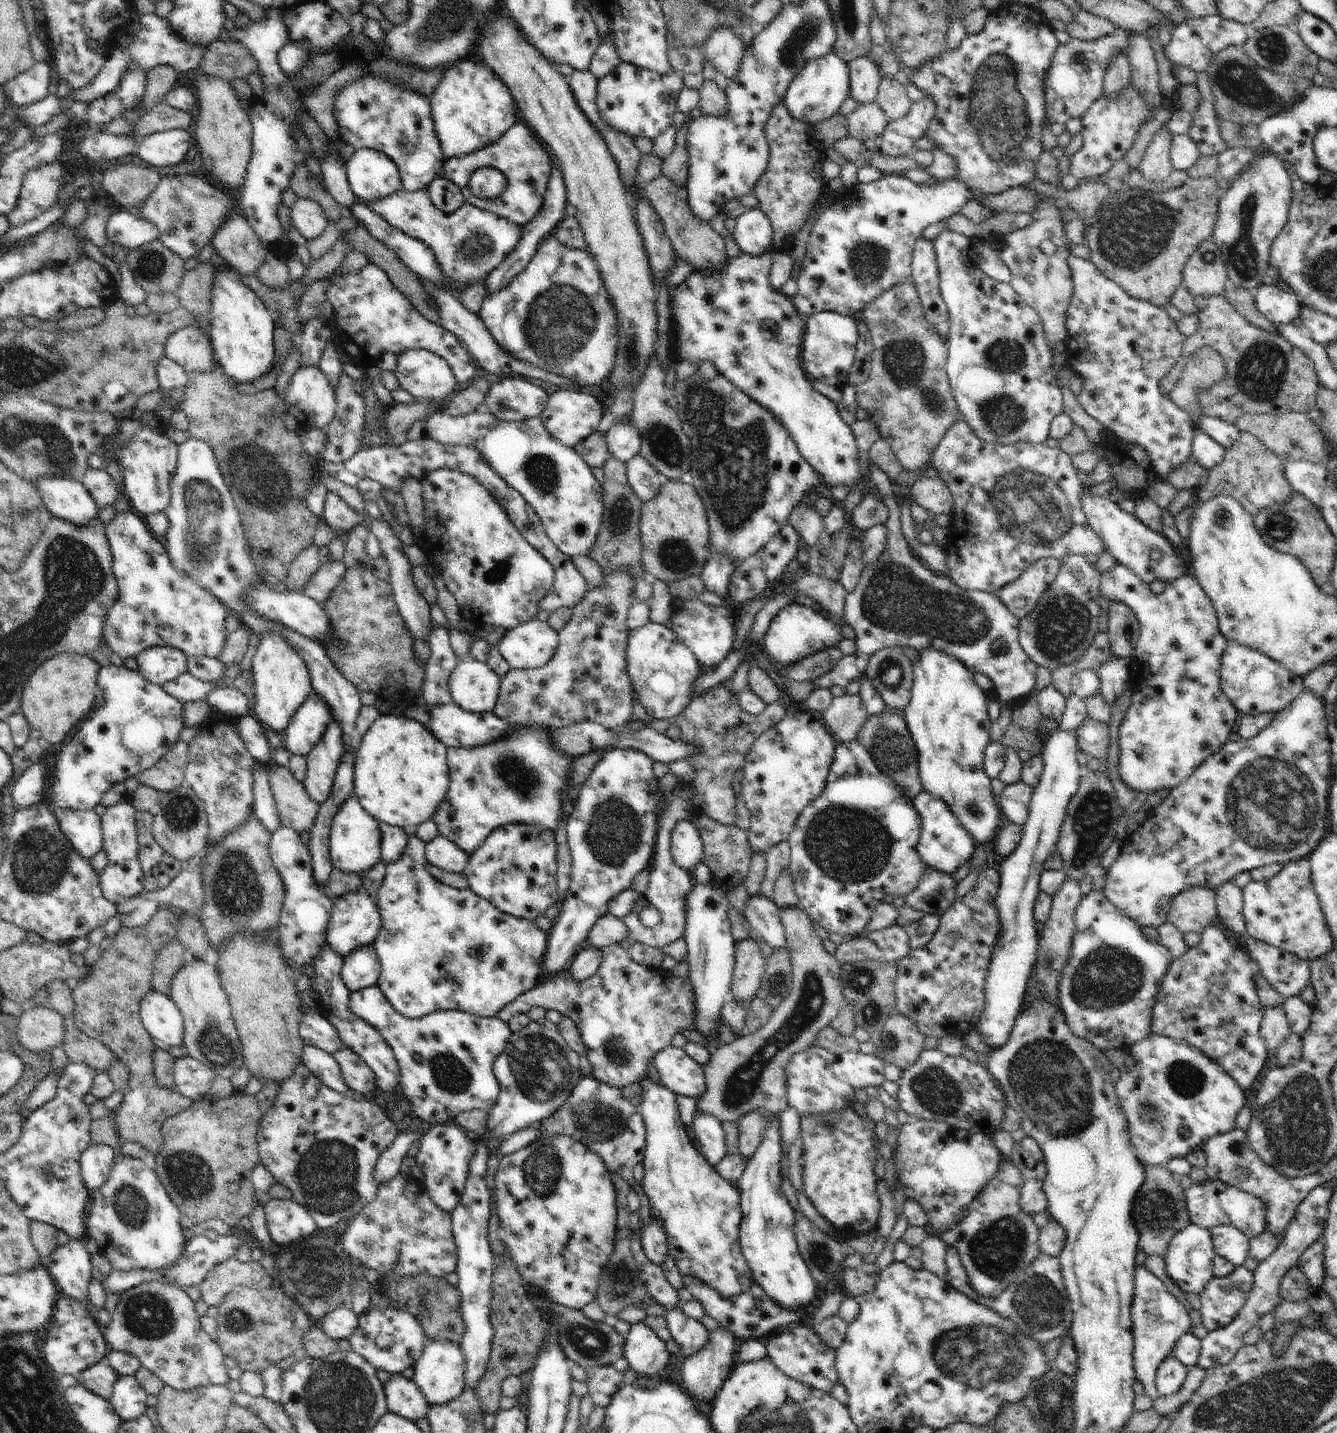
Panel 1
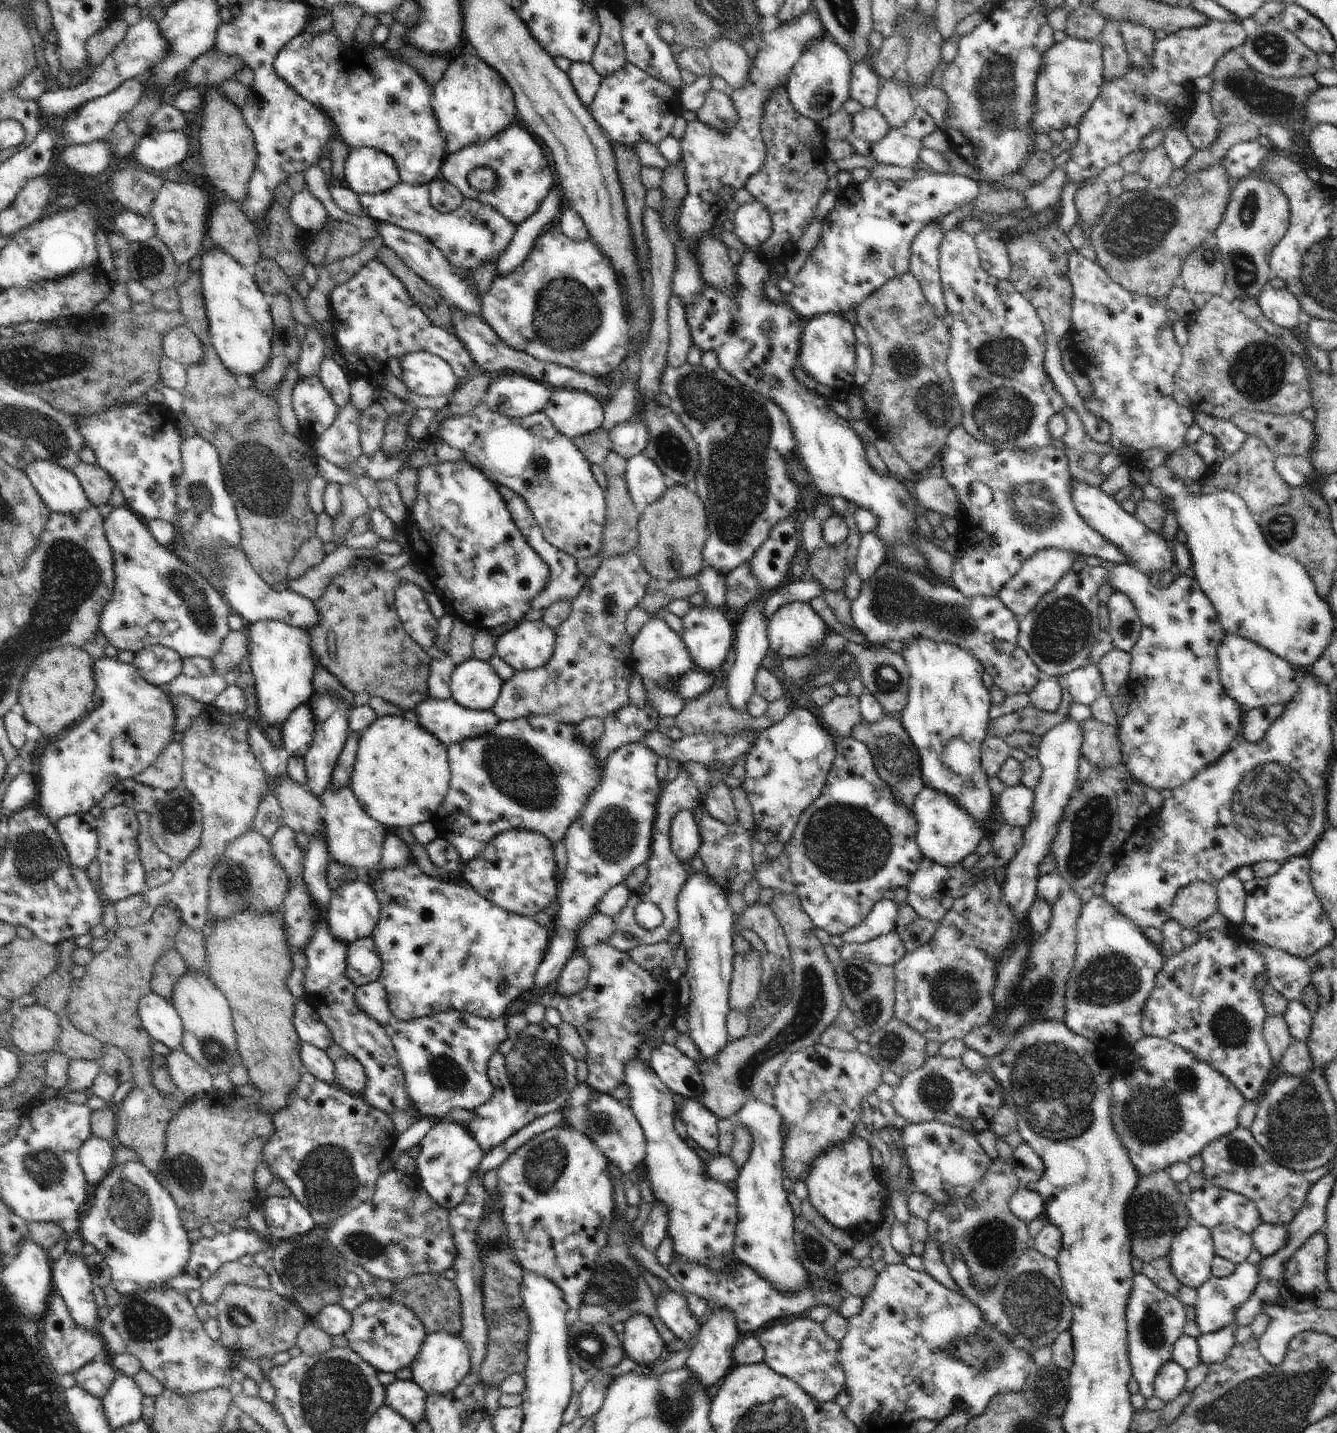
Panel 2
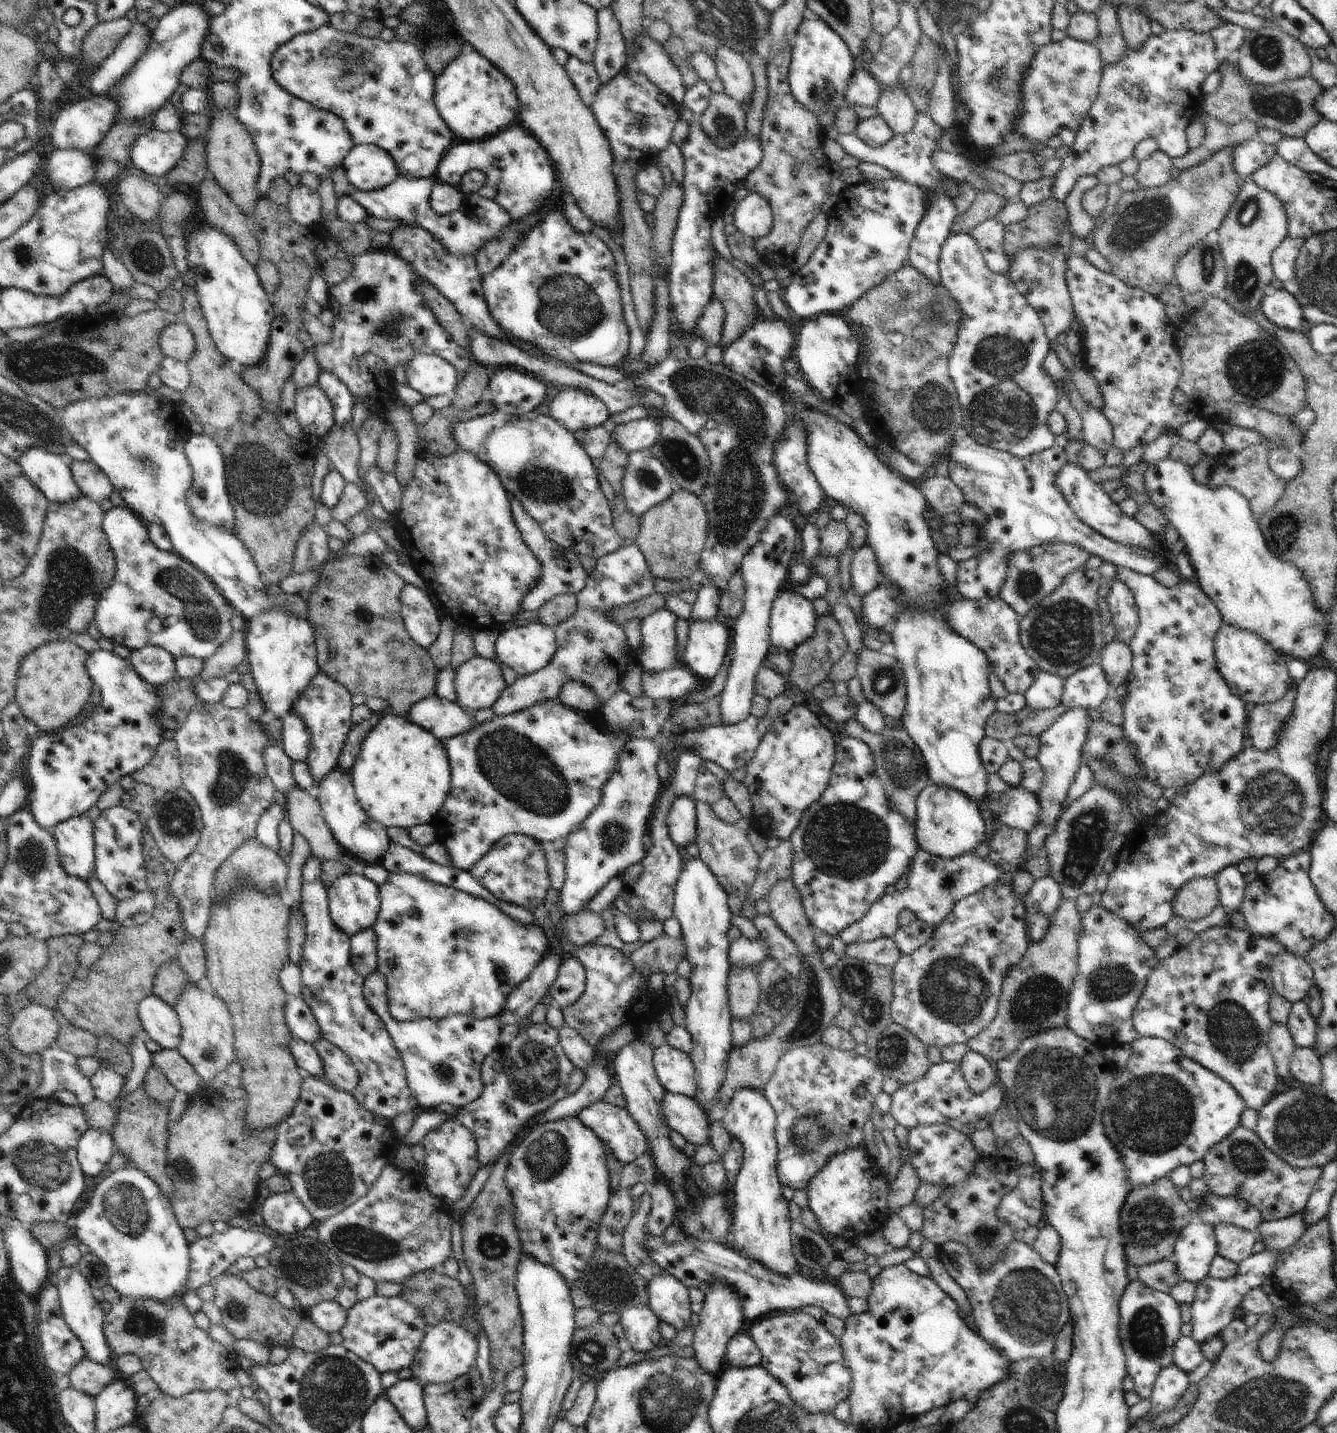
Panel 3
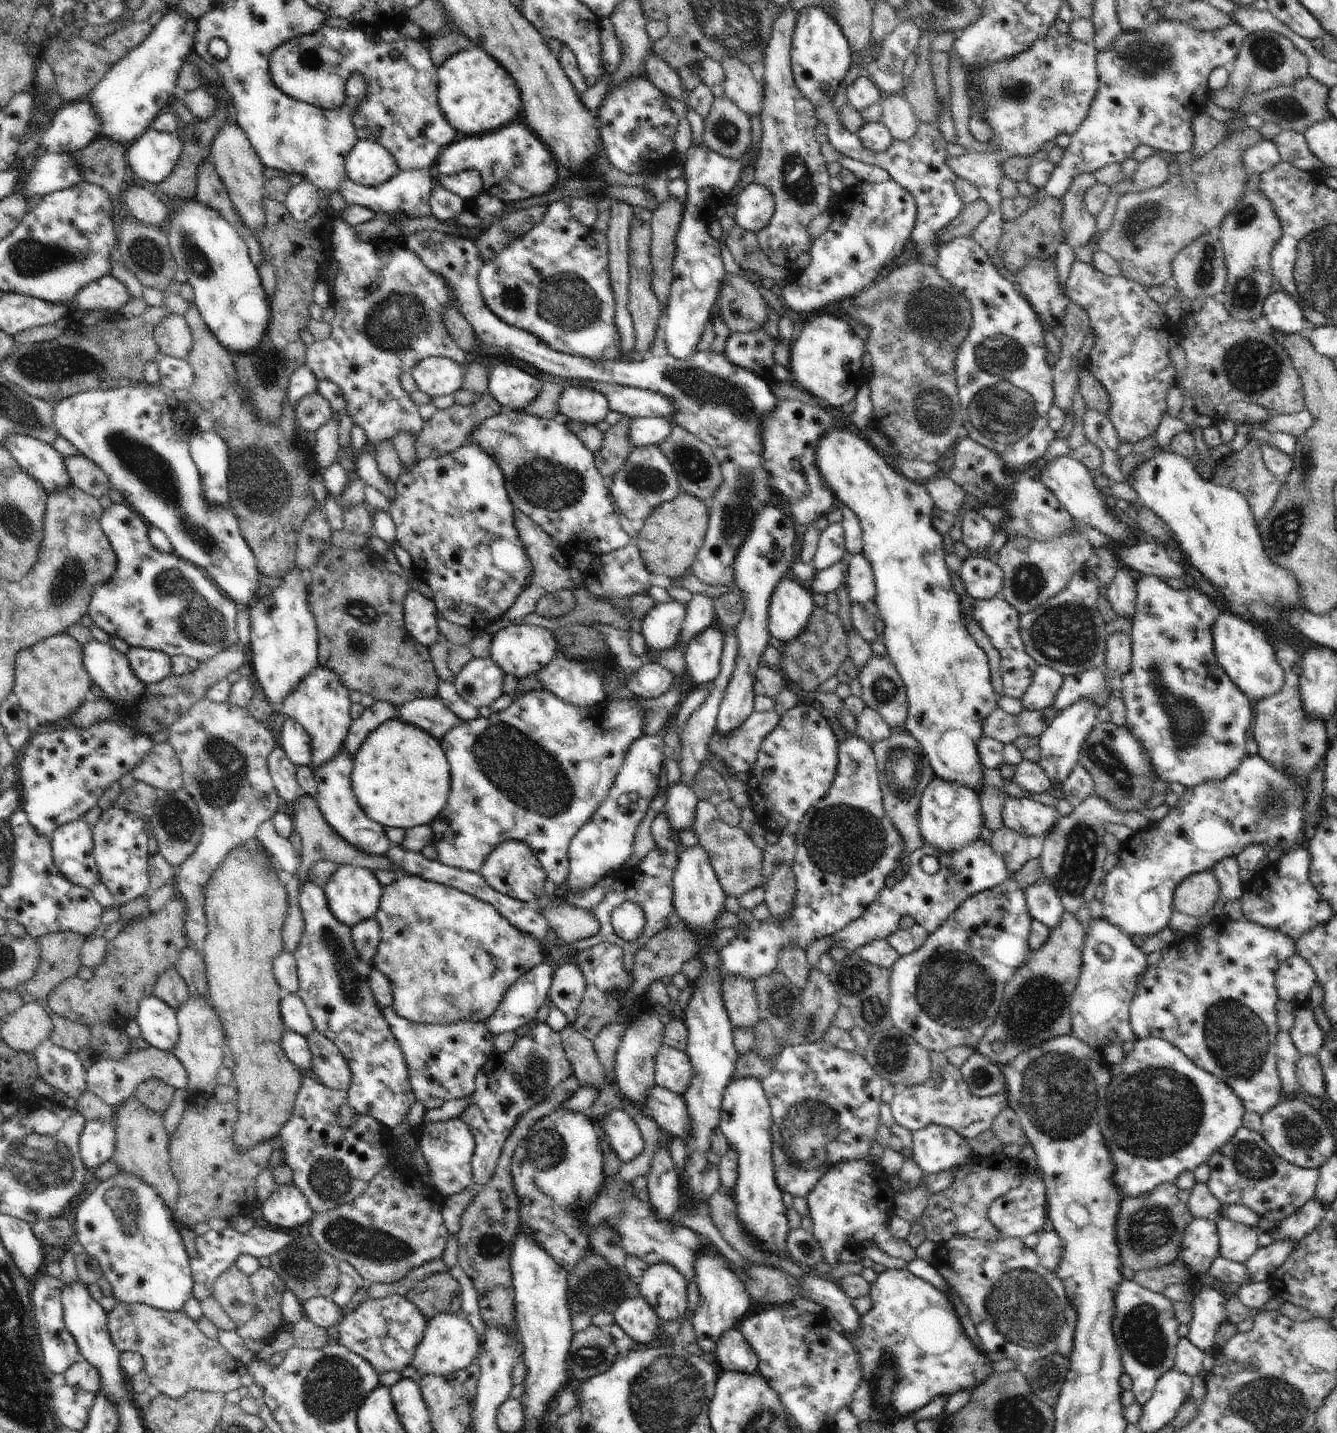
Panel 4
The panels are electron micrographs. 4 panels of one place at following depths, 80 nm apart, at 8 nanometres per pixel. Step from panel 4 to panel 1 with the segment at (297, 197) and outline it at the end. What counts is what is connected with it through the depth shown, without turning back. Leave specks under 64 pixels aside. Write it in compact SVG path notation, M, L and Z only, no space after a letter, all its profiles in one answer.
M298 198L291 207L290 217L298 233L310 243L314 243L328 226L324 208L316 200L310 200L310 198Z

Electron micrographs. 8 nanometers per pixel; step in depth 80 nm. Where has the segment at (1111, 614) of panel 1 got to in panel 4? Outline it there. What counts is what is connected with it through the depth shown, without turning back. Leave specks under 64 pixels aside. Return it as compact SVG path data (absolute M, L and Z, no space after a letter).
M1119 562L1119 571L1107 587L1107 599L1120 619L1132 619L1135 613L1135 598L1137 590L1135 582L1137 574Z

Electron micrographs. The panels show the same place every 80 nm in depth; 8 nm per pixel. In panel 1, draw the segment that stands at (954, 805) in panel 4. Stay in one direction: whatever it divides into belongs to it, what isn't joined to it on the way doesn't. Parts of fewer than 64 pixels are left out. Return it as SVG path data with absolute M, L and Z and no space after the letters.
M923 790L914 798L913 804L921 819L917 850L922 861L940 872L956 874L957 870L971 860L976 848L974 836L970 836L968 828L954 816L954 812L948 808L948 804L945 804L944 800L940 800L936 794Z

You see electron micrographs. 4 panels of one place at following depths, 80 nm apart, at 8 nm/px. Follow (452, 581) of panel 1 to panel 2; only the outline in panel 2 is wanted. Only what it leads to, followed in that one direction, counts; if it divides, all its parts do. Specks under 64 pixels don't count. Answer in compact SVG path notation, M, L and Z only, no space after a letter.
M456 461L455 463L445 462L439 465L429 464L421 468L418 472L417 501L409 510L409 522L405 526L404 533L408 538L407 549L412 551L414 556L411 562L418 565L426 572L431 584L436 590L436 594L441 599L443 606L452 617L465 621L477 630L486 630L502 626L502 624L520 624L524 621L524 616L530 612L532 599L540 594L549 581L551 570L546 561L526 542L520 529L514 524L511 514L506 508L502 495L498 492L496 482L492 482L485 475L475 462Z

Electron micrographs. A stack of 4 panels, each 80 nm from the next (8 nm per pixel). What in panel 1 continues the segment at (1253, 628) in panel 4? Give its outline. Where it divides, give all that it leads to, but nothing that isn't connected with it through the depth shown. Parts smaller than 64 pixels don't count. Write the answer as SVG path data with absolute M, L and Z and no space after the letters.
M1228 641L1220 662L1220 682L1224 695L1234 704L1241 716L1276 715L1304 691L1303 677L1290 672L1284 664L1264 656L1264 652Z

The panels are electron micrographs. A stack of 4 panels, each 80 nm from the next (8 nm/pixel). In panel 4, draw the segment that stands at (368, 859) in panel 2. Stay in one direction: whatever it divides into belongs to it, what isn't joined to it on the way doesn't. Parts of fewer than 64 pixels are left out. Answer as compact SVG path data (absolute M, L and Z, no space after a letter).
M342 746L339 753L329 763L314 769L313 775L317 784L317 794L314 797L317 800L319 809L322 811L324 820L342 839L349 842L353 847L358 847L366 854L382 856L391 847L392 842L386 837L385 826L369 819L357 803L351 785L352 769L353 759L348 756Z

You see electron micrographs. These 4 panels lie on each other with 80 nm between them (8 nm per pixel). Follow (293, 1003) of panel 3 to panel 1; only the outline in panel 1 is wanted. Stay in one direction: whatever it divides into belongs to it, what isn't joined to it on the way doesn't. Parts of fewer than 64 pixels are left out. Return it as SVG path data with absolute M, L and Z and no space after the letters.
M303 1006L298 1026L305 1046L314 1046L332 1056L344 1048L336 1028L318 1010Z

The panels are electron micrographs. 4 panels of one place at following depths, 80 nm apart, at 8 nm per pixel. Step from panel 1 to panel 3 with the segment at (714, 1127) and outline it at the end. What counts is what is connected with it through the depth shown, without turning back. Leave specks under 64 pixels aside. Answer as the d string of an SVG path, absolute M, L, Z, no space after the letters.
M669 1092L663 1100L663 1113L669 1128L677 1130L696 1146L709 1144L712 1122L694 1097Z

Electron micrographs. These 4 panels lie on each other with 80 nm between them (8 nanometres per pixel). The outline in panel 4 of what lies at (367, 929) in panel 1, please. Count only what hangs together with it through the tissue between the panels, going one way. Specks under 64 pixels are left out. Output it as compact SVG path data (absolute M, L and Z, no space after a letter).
M348 865L339 866L323 889L328 899L330 912L336 917L336 920L351 929L362 921L375 918L383 893L383 886L371 870Z

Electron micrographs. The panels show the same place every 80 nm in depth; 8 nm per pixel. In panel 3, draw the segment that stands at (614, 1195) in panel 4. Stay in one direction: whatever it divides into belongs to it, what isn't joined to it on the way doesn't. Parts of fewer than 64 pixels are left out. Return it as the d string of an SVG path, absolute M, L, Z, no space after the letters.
M682 1234L676 1244L672 1245L666 1245L663 1236L647 1236L645 1247L649 1250L650 1256L666 1273L675 1276L689 1289L697 1288L708 1295L713 1281L720 1280L731 1285L732 1292L735 1292L743 1302L745 1326L771 1314L784 1311L796 1312L812 1305L822 1307L828 1314L837 1316L844 1322L852 1316L847 1296L843 1294L838 1285L808 1280L800 1273L794 1273L789 1277L779 1275L768 1270L763 1264L743 1257L720 1243L694 1238L688 1239Z

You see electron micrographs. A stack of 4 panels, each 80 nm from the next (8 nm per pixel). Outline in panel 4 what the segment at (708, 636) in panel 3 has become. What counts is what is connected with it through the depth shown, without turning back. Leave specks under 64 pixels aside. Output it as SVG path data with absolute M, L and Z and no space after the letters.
M714 624L689 640L685 646L686 675L694 684L712 682L719 675L724 643L723 628Z

